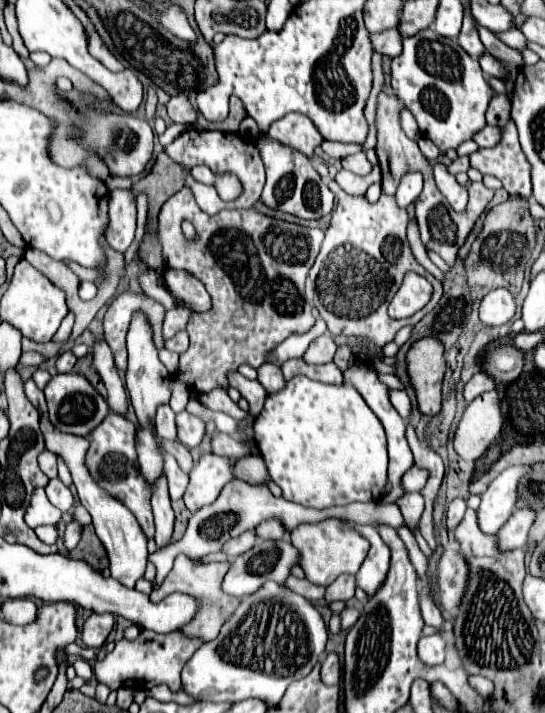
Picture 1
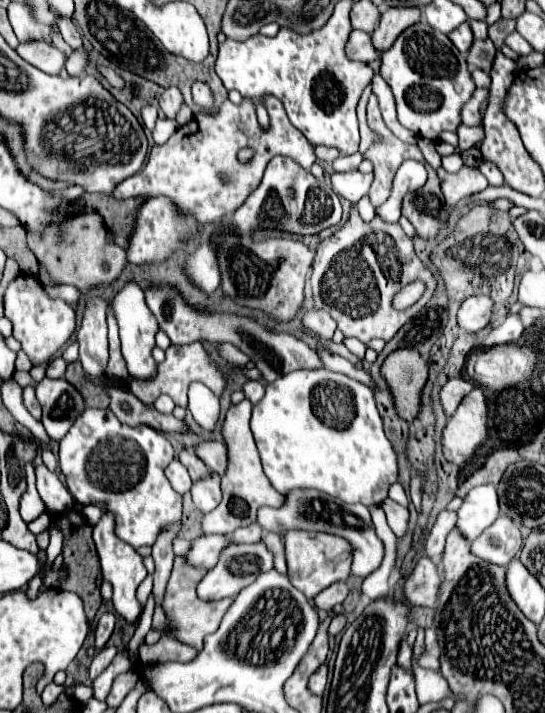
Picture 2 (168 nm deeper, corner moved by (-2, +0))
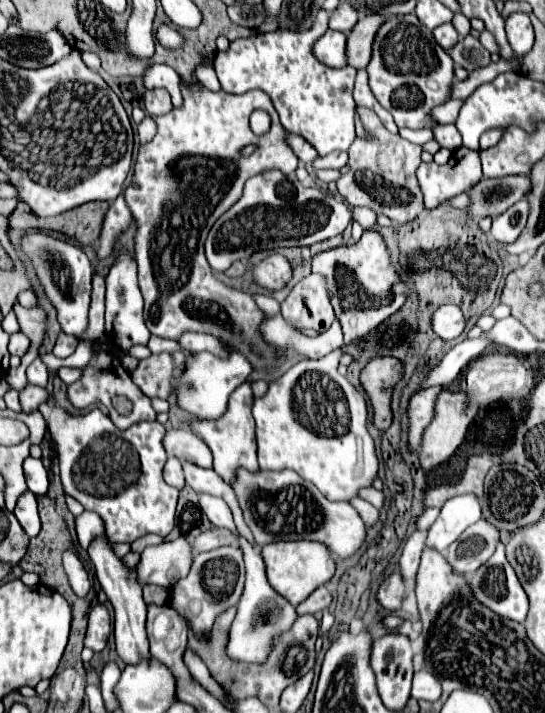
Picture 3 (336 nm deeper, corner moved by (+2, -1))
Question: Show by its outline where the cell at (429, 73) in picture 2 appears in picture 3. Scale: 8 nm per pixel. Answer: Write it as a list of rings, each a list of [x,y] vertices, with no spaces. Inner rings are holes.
[[[414,13],[388,17],[374,39],[372,61],[366,71],[374,97],[392,113],[398,127],[434,129],[438,125],[432,117],[432,109],[446,103],[452,95],[454,61]]]

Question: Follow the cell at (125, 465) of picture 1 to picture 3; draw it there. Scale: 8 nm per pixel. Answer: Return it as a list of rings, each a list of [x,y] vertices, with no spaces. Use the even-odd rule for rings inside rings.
[[[44,403],[38,411],[44,415],[50,437],[56,443],[64,491],[80,501],[84,509],[96,511],[102,517],[106,525],[106,539],[110,543],[134,543],[148,533],[158,533],[166,537],[174,529],[178,489],[166,485],[166,481],[162,479],[162,467],[166,463],[166,451],[162,445],[166,429],[162,423],[142,421],[126,431],[120,431],[100,409],[92,409],[86,415],[72,415],[58,405]]]

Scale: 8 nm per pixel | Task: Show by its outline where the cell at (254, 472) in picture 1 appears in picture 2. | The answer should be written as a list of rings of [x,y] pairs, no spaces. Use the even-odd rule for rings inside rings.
[[[206,440],[194,446],[194,454],[216,474],[224,474],[226,470],[226,446],[224,442],[214,442]]]

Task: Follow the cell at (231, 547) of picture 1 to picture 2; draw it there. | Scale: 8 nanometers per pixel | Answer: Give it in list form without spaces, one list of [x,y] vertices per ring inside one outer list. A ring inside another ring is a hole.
[[[208,534],[208,536],[200,536],[192,542],[190,550],[184,554],[184,562],[188,566],[200,568],[200,570],[210,570],[214,566],[214,562],[218,560],[222,548],[226,548],[230,542],[226,536],[220,534]]]

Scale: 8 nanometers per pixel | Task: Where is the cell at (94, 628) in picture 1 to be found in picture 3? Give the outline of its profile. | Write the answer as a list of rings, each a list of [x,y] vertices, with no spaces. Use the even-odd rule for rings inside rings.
[[[104,605],[92,607],[90,617],[88,617],[88,631],[86,631],[84,645],[98,653],[106,647],[110,633],[112,633],[112,621],[110,621],[108,609]]]

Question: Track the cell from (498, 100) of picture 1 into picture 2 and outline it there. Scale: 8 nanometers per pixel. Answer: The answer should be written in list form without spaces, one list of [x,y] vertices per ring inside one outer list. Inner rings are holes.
[[[476,88],[472,98],[466,102],[466,106],[462,106],[462,124],[466,126],[478,126],[482,116],[480,116],[480,104],[482,100],[488,98],[488,90],[486,88]]]

